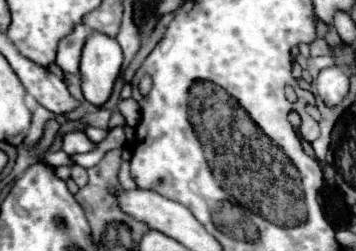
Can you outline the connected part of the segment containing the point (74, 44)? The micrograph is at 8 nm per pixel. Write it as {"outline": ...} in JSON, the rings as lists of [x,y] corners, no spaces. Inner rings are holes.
{"outline":[[[76,24],[68,36],[64,36],[58,44],[58,54],[56,54],[56,64],[70,74],[78,74],[78,64],[80,64],[80,52],[86,36],[90,34],[90,28],[84,24]]]}

